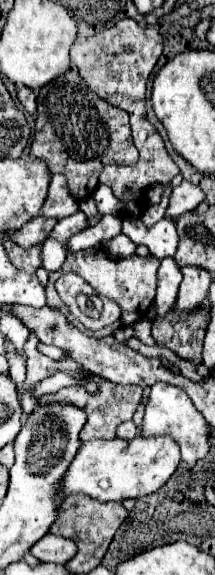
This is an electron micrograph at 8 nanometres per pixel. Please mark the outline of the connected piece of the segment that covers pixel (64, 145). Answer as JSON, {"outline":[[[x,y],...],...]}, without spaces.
{"outline":[[[72,66],[60,80],[52,80],[40,88],[36,134],[30,146],[32,154],[44,160],[52,174],[64,174],[70,194],[76,200],[86,200],[98,186],[98,176],[106,164],[134,164],[138,150],[132,144],[128,114],[112,108],[98,98]]]}

